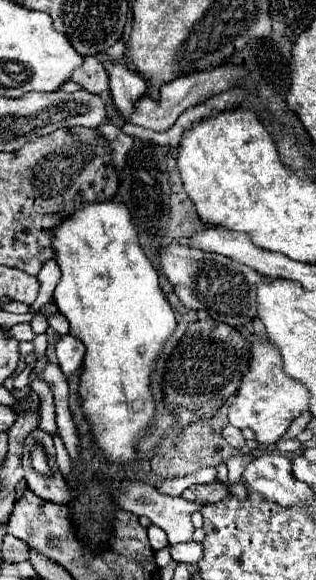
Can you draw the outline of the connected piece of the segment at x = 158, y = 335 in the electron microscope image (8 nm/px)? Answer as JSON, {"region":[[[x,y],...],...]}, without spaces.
{"region":[[[117,196],[95,204],[85,204],[79,210],[65,214],[55,226],[53,250],[55,262],[61,270],[61,280],[55,288],[53,300],[71,326],[69,334],[83,340],[87,346],[79,386],[83,412],[93,426],[99,452],[109,460],[131,464],[137,458],[135,442],[143,438],[147,424],[153,420],[155,402],[149,392],[149,376],[165,340],[175,330],[175,314],[159,286],[157,270],[139,244],[131,214]]]}

